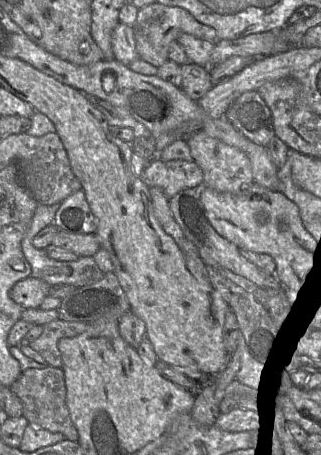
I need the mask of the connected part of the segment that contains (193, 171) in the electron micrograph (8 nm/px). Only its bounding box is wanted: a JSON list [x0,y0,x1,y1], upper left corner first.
[142,158,204,198]

